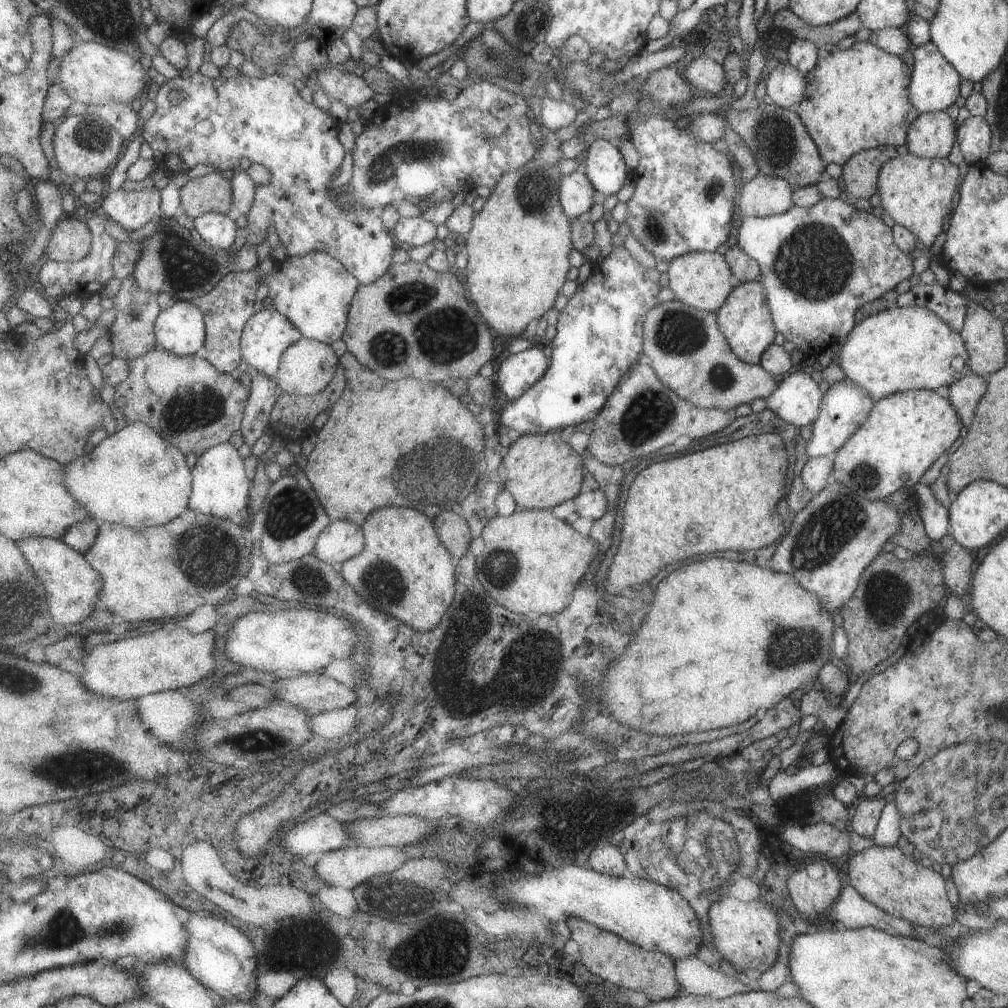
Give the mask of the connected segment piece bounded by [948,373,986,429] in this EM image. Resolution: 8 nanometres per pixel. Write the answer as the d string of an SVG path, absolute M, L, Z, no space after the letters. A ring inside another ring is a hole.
M974 373L965 374L949 387L948 402L957 410L961 424L968 429L979 398L985 394L986 380Z

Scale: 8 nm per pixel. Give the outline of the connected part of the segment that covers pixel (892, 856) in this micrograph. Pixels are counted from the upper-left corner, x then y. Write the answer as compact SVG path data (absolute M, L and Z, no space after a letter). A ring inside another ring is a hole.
M876 846L865 848L848 856L847 874L850 886L865 898L887 912L890 916L904 919L913 927L937 929L951 924L953 913L947 900L944 879L933 872L924 860L914 860L911 855L903 854L897 846Z

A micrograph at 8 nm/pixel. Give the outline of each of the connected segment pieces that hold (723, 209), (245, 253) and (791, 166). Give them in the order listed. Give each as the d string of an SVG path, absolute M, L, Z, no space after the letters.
M669 64L669 66L665 66L665 68L659 68L659 70L649 72L645 77L645 84L643 84L643 90L641 90L641 92L645 94L645 98L641 98L640 96L638 97L638 110L649 110L651 114L649 114L647 118L644 118L643 121L634 122L628 131L627 139L631 144L633 144L637 151L639 161L637 168L632 170L631 181L633 182L633 194L631 194L631 198L629 198L626 203L627 216L625 216L624 219L618 218L618 220L619 222L625 222L628 225L629 234L634 237L646 252L653 255L655 261L670 262L671 259L677 258L677 256L691 254L691 252L715 252L716 248L725 243L727 236L729 236L729 228L732 226L731 216L733 216L735 211L735 198L737 197L737 194L739 194L740 182L736 176L734 165L732 164L730 156L727 156L727 153L724 151L717 152L717 150L713 150L711 143L697 140L697 138L687 130L686 121L684 121L684 119L674 121L663 116L663 112L665 112L665 110L675 108L677 104L685 104L687 100L691 100L691 98L693 98L693 94L691 94L692 88L687 84L687 82L685 82L685 78L679 74L679 66L677 66L677 64Z
M160 215L155 221L157 228L153 235L141 240L141 260L137 262L133 272L133 278L137 280L141 290L169 293L178 301L190 301L197 296L209 294L230 273L258 270L260 263L257 245L245 244L233 260L229 251L217 250L206 242L198 242L193 232L181 226L175 216Z
M765 101L746 110L731 108L719 112L717 109L714 113L725 118L729 129L743 140L743 144L747 146L747 150L755 160L759 175L783 178L792 189L816 185L823 180L825 166L823 160L819 158L817 148L805 130L803 122L789 109Z

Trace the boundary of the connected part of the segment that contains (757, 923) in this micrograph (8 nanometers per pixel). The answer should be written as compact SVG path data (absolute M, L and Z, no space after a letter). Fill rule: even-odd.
M725 896L708 907L708 925L712 944L719 956L735 970L748 974L766 972L777 960L779 920L769 901L739 901Z

